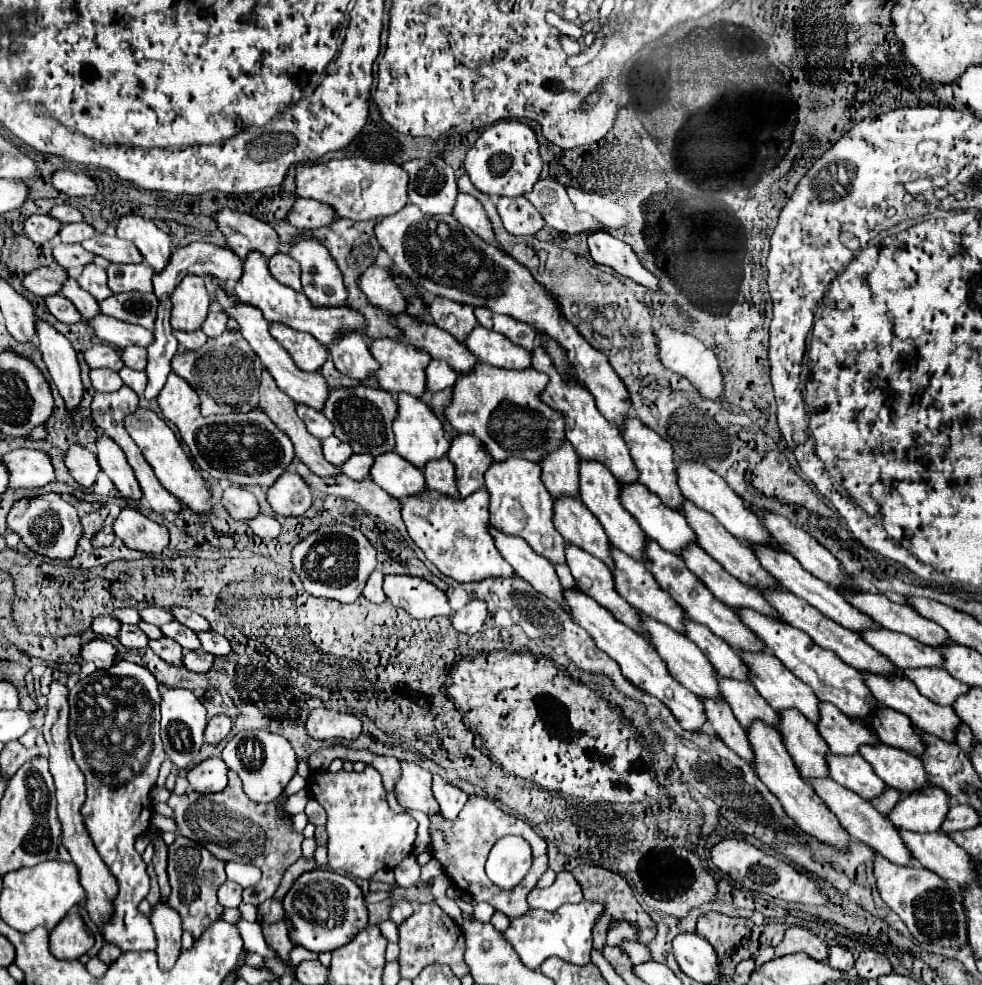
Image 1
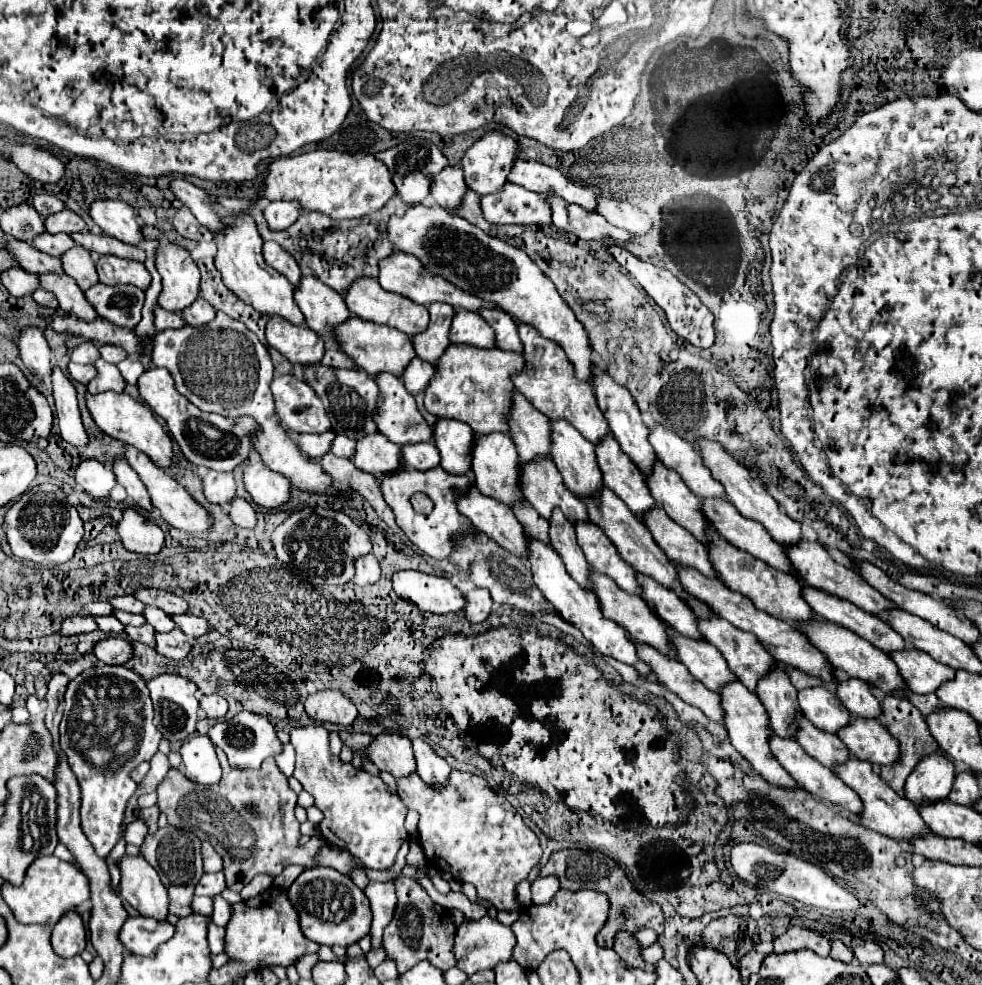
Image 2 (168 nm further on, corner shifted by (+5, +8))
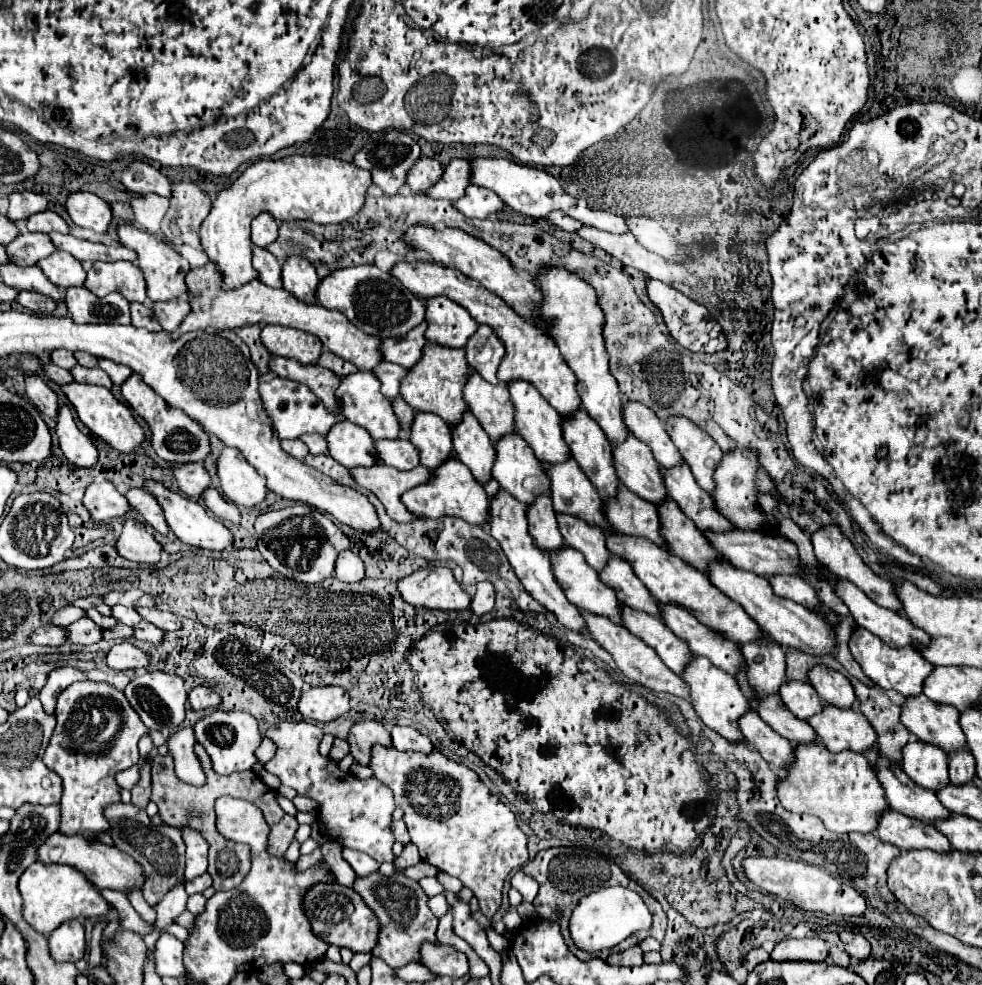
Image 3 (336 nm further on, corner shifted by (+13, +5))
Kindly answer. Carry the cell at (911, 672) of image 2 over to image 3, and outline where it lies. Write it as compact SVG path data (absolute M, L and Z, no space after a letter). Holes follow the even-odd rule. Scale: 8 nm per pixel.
M855 628L849 640L849 650L855 658L855 662L859 662L861 670L865 672L865 676L877 684L883 690L897 690L903 696L917 696L923 690L923 682L925 678L931 674L933 666L921 656L917 654L915 648L907 646L907 648L889 648L885 646L885 642L881 642L875 634L871 634L865 628Z

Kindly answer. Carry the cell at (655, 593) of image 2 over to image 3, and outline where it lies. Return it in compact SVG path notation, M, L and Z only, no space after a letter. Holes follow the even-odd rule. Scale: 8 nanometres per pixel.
M611 556L605 568L599 572L599 578L601 582L607 582L607 586L617 594L617 598L623 604L659 616L657 600L651 596L645 584L637 580L637 576L633 574L633 568L627 562Z

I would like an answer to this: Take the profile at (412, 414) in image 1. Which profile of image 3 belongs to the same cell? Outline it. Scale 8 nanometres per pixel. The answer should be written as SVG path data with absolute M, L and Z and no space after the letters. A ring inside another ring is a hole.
M353 372L353 374L347 374L341 378L341 384L339 384L339 390L337 390L337 402L341 404L343 408L343 418L365 428L371 438L397 438L399 436L399 422L393 414L393 408L391 408L391 402L379 392L379 380L375 378L373 372Z

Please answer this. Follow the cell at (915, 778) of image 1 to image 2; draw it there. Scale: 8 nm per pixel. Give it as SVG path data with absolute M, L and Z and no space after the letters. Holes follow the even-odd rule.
M853 719L845 731L839 731L839 739L853 757L873 765L893 765L901 753L897 739L875 719Z

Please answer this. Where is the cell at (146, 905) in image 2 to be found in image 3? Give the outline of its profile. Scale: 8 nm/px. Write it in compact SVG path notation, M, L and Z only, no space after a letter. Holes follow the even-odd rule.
M51 834L39 848L37 848L37 862L41 864L67 864L73 866L77 872L81 872L89 882L93 882L99 890L111 888L111 890L121 890L127 892L129 888L141 888L143 882L143 872L141 866L129 858L123 850L117 850L115 846L101 844L97 840L87 840L77 836L65 836L65 834Z

